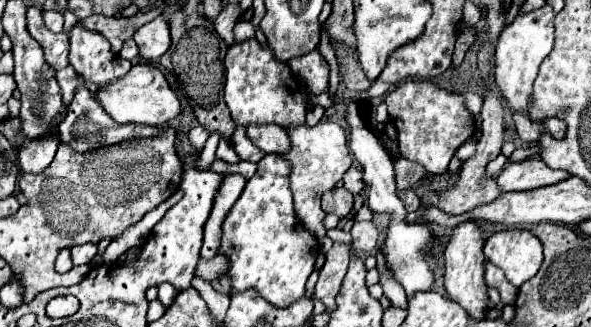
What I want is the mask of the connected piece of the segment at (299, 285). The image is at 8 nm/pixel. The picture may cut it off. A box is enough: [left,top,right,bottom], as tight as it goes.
[219,154,319,308]

